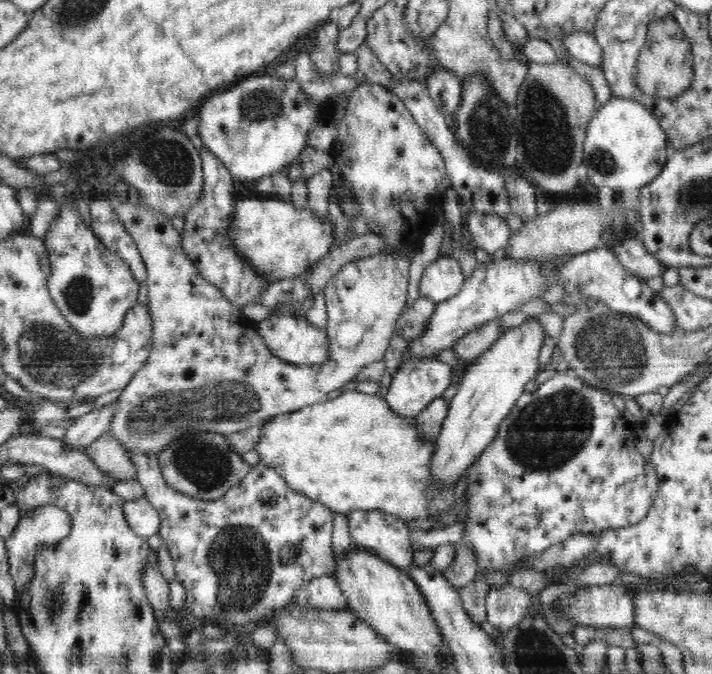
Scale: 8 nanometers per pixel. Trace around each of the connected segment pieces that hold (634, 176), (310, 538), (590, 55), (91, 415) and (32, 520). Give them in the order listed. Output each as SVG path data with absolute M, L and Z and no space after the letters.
M612 98L594 113L583 142L583 163L588 182L596 187L608 186L615 195L646 186L668 160L665 129L645 106L634 100Z
M128 452L128 455L132 459L132 463L134 463L134 467L136 467L136 473L138 474L136 474L135 479L141 484L142 489L144 489L145 500L160 513L161 527L159 535L172 558L176 579L186 587L186 612L192 614L194 618L214 620L216 624L224 626L238 626L240 624L250 626L253 623L270 620L278 610L289 607L295 592L303 585L304 581L314 580L314 578L320 578L320 576L333 577L336 574L335 556L332 552L333 512L324 506L324 504L311 500L300 492L295 492L286 483L286 479L282 478L274 468L259 462L251 468L243 479L240 479L236 483L234 488L230 488L230 491L226 492L222 498L210 500L209 502L208 500L197 500L197 498L193 498L192 496L181 494L172 486L169 486L162 475L157 456L137 454L137 452Z
M572 32L563 38L567 51L584 64L600 67L603 60L603 48L598 44L594 33Z
M116 401L83 414L68 428L63 442L73 450L76 447L77 450L86 451L86 447L95 443L102 434L109 432L114 412L116 412Z
M40 506L32 511L21 513L16 528L5 540L7 555L9 559L9 572L16 585L16 594L19 595L27 585L27 582L34 576L34 560L37 548L41 544L58 544L63 538L70 534L72 523L70 515L66 510L54 506Z

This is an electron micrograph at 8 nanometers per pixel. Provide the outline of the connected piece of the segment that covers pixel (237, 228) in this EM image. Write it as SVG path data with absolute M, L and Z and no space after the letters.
M236 198L230 223L229 237L235 251L268 281L302 276L334 247L334 229L328 218L320 218L308 208L298 209L283 199Z

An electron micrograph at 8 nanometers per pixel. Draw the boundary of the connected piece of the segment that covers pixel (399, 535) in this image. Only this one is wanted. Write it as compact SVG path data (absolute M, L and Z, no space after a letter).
M356 510L346 514L350 523L350 540L358 549L366 549L382 558L385 562L396 566L405 573L413 563L412 547L410 546L411 527L396 515L378 510Z

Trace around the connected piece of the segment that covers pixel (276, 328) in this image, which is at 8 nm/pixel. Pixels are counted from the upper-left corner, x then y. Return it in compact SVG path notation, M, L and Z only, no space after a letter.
M270 315L264 320L253 324L258 335L264 338L268 349L282 361L297 365L324 364L328 360L328 335L326 331L314 326L303 316Z

